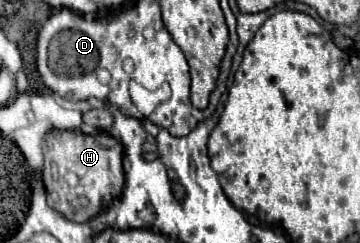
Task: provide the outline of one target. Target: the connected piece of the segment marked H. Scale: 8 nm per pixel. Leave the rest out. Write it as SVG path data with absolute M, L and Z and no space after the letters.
M50 131L44 147L44 185L48 205L66 219L82 223L96 217L124 189L122 143L106 133L76 135L72 131Z

